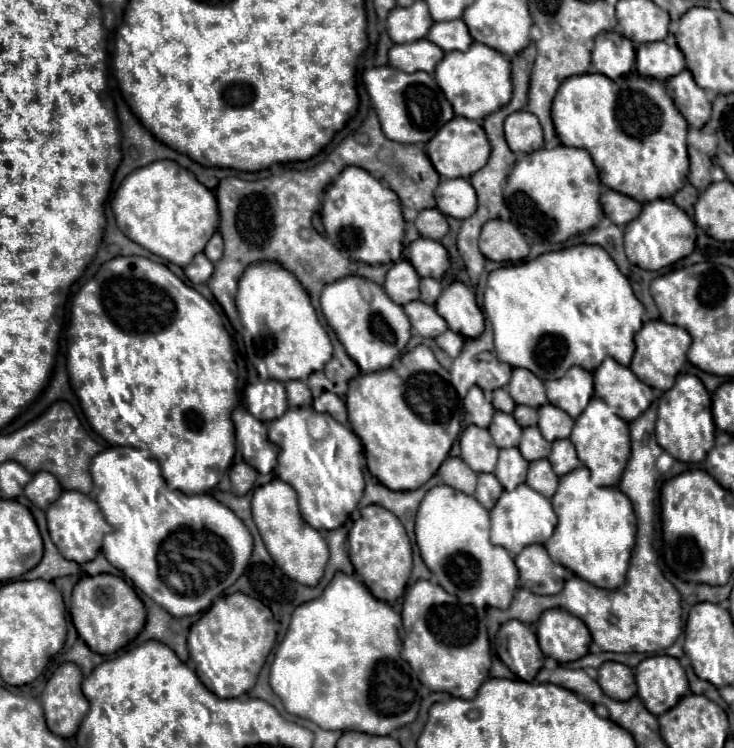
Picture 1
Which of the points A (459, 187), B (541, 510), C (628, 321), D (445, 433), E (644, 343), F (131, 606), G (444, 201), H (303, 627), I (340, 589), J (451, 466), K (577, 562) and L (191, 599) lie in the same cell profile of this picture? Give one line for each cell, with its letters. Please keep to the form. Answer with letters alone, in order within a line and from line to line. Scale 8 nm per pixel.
A G
B
C
D
E
F
H I
J
K
L

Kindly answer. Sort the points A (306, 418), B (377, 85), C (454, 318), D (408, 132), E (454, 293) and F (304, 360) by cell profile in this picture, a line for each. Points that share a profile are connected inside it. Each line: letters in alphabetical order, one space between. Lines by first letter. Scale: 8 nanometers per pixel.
A
B D
C E
F

